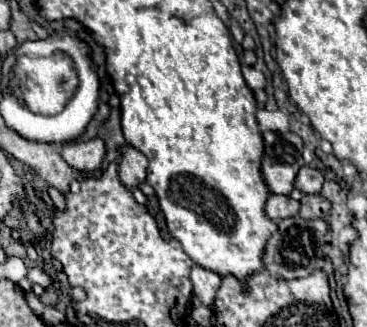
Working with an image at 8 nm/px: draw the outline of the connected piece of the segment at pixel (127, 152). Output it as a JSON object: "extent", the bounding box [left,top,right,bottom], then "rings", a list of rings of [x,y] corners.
{"extent":[119,146,147,188],"rings":[[[131,146],[119,148],[119,178],[121,182],[131,188],[141,182],[145,182],[145,172],[147,172],[147,158],[139,150]]]}

